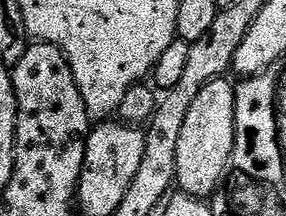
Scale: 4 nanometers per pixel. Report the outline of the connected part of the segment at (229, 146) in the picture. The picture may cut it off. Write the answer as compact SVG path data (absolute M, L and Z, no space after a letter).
M215 78L204 85L202 92L198 92L186 116L186 124L182 124L176 157L176 182L179 189L195 198L207 199L215 195L230 169L235 139L236 92L233 83L228 83L224 78Z

